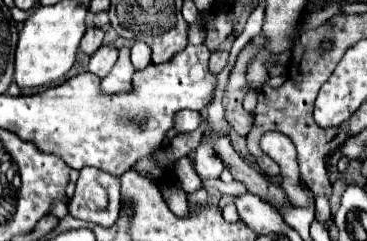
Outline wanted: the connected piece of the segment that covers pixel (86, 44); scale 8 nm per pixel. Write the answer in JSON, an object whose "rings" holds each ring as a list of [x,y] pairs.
{"rings":[[[91,26],[91,28],[87,28],[87,32],[85,32],[85,36],[83,36],[83,40],[81,40],[81,52],[85,52],[85,54],[93,54],[93,52],[97,52],[97,48],[101,46],[101,42],[103,42],[103,30],[99,30],[99,28],[95,28],[95,26]]]}

